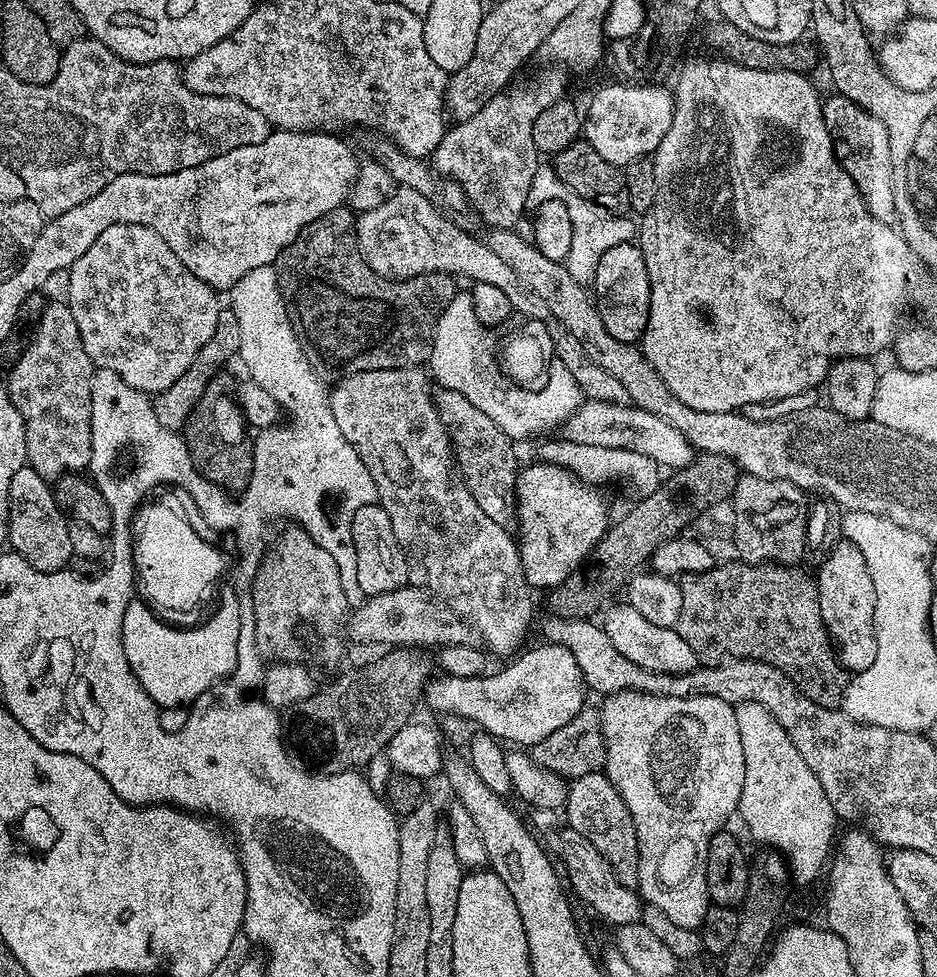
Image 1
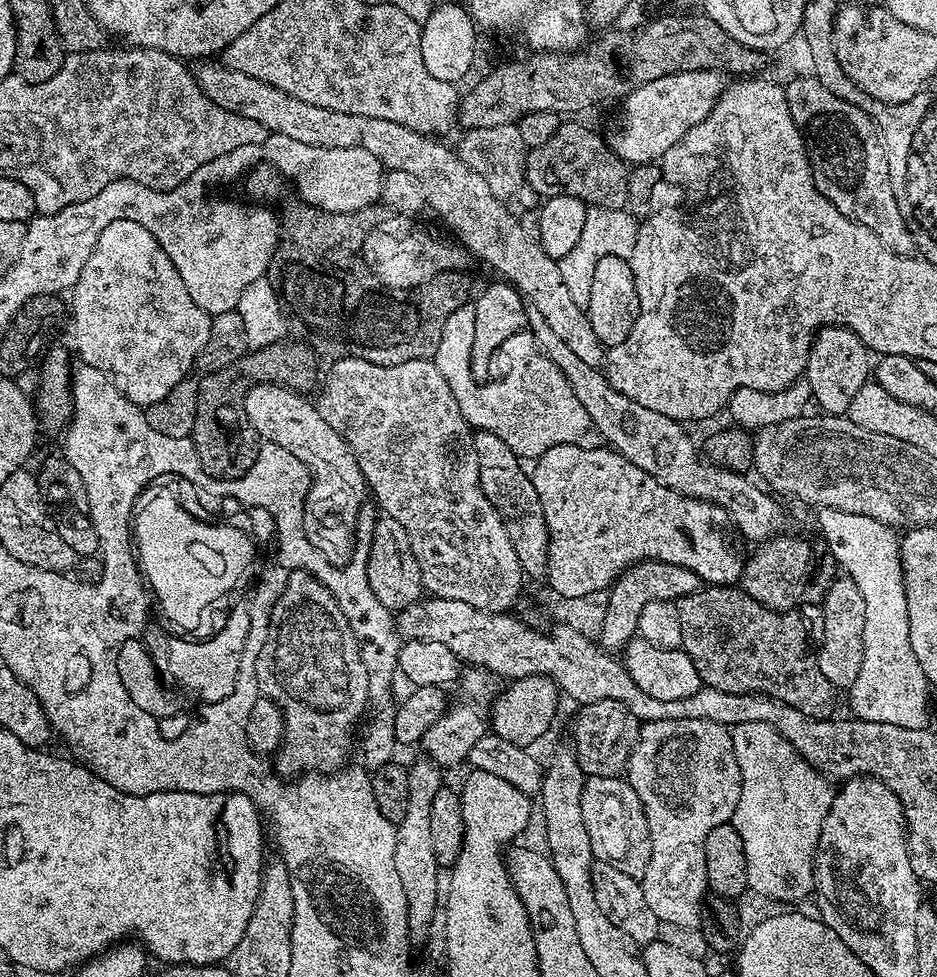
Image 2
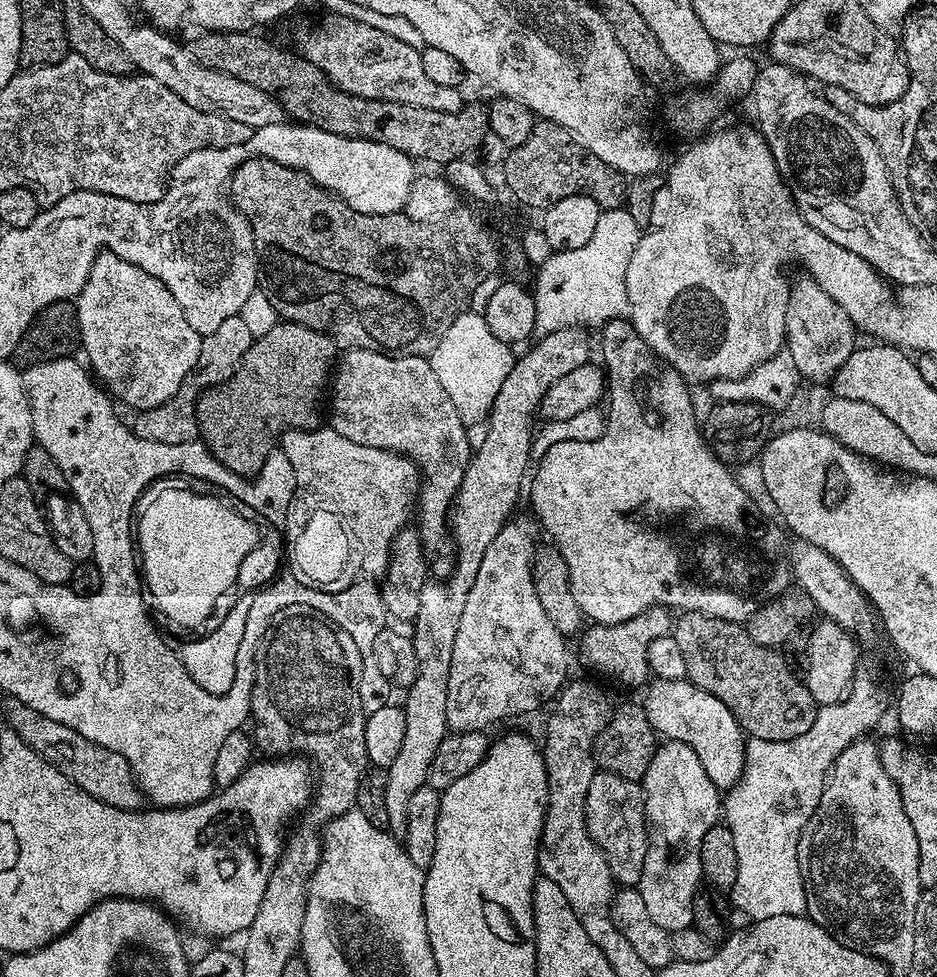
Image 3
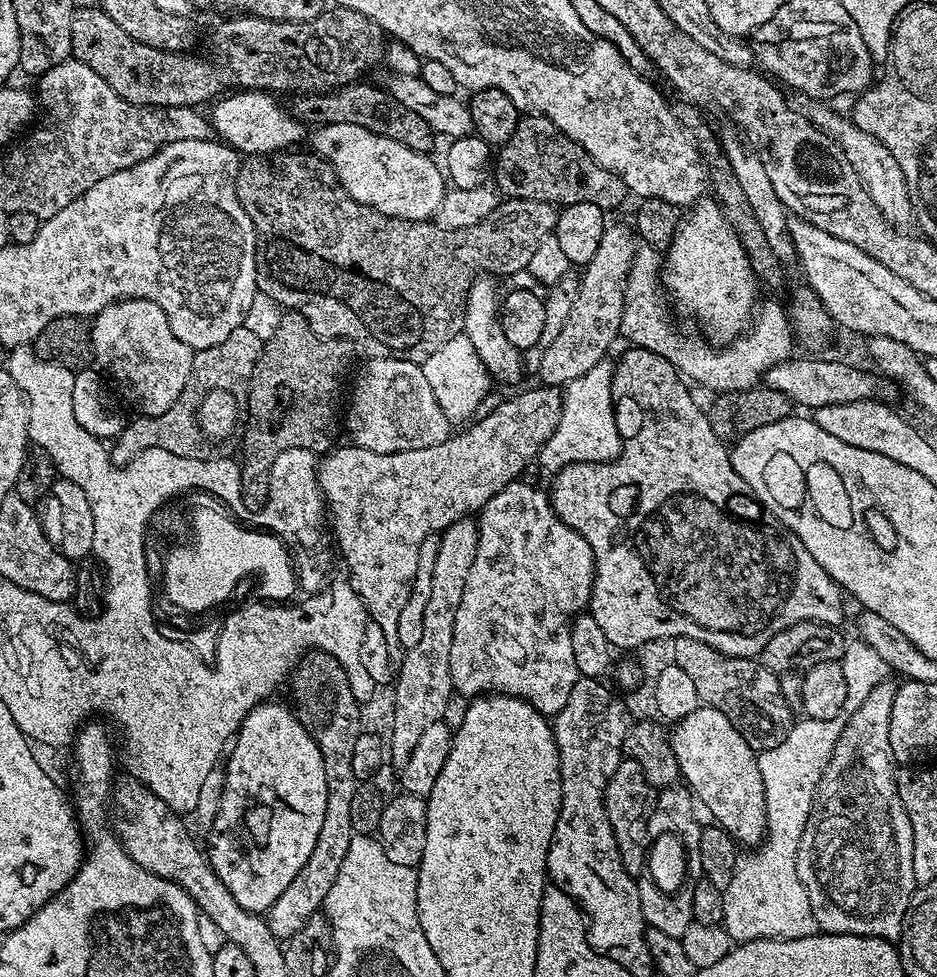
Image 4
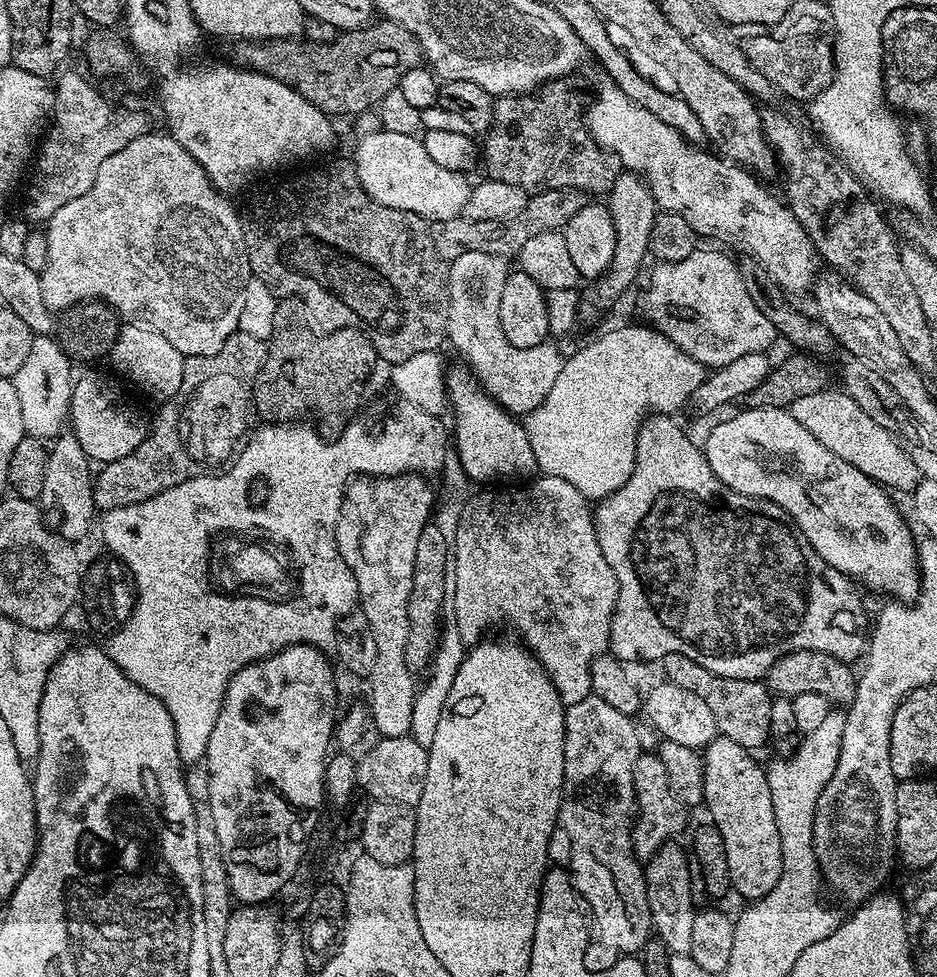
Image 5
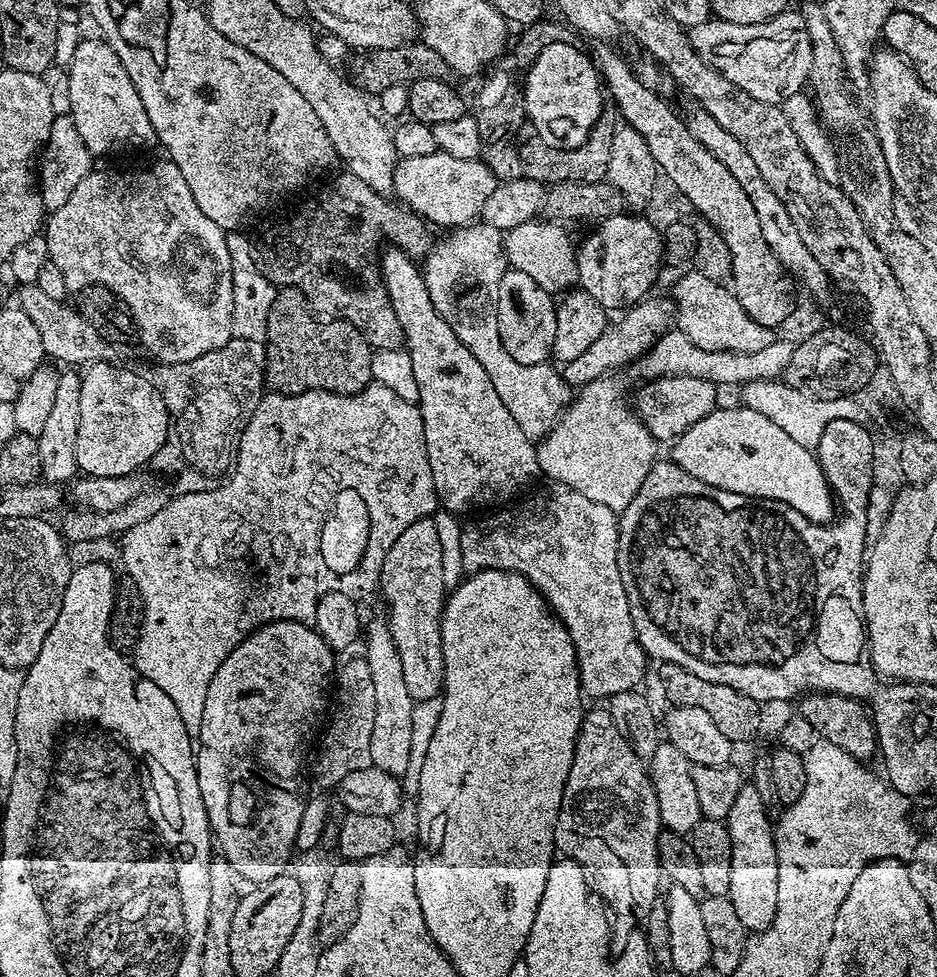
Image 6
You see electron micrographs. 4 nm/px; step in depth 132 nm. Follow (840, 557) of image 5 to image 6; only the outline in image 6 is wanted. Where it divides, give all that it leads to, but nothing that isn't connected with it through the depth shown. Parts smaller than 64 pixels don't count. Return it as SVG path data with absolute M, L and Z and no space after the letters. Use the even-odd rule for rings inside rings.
M718 406L706 414L702 422L694 422L690 430L676 437L671 448L672 463L718 490L777 500L798 510L798 514L815 524L827 524L837 515L834 488L824 477L826 468L820 463L817 453L794 442L786 430L758 414L758 410Z

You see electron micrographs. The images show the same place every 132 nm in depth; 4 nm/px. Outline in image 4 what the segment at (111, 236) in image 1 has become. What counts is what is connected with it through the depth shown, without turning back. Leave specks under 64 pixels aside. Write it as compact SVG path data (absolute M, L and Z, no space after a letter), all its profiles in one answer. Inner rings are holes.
M115 300L113 304L107 304L91 321L90 331L95 363L124 387L125 394L132 399L133 406L137 408L135 411L139 415L166 414L166 410L170 410L170 406L178 402L178 394L182 394L186 378L190 378L194 350L186 346L186 342L182 342L178 334L174 334L162 306L149 300Z

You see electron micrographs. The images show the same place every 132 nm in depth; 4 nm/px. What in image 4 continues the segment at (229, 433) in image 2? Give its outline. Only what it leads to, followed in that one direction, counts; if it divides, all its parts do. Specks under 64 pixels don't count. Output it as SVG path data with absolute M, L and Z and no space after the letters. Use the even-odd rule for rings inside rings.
M285 311L278 322L278 330L264 341L264 349L254 366L246 397L246 412L252 415L252 425L244 436L244 460L240 464L240 503L245 509L260 510L267 504L272 463L282 450L305 448L307 452L327 454L337 443L336 435L342 432L342 412L335 406L335 397L339 395L340 380L343 380L344 368L347 368L348 344L324 344L312 334L302 314Z

